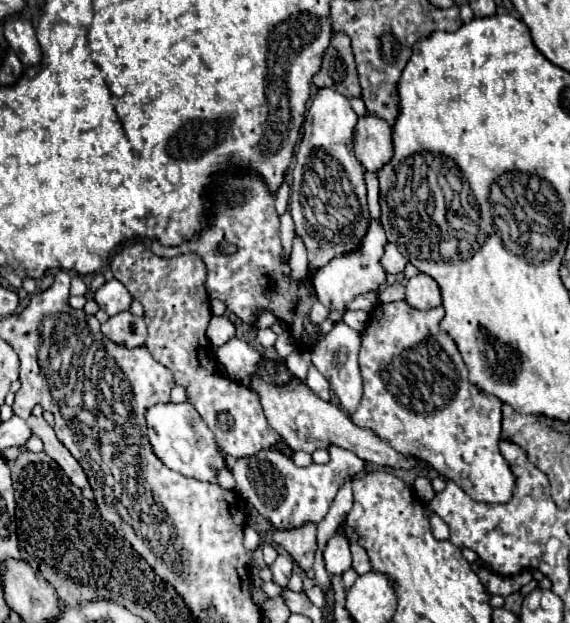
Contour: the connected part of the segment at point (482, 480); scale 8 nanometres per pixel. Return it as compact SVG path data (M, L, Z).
M406 300L380 304L372 310L370 322L362 332L360 372L364 380L364 394L352 422L360 428L374 430L380 438L388 440L400 454L416 456L430 468L456 482L470 498L488 504L506 504L516 492L516 476L510 464L498 450L502 402L476 388L468 380L468 368L458 352L456 342L448 332L440 330L444 308L416 310Z

